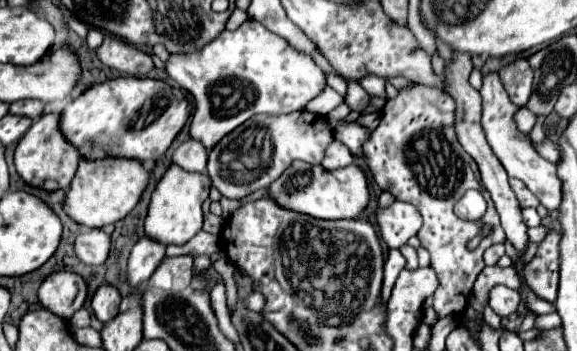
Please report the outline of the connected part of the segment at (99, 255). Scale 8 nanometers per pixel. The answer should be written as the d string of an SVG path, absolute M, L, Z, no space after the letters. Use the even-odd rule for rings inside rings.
M101 229L81 231L75 239L75 255L85 265L103 265L109 257L109 235Z

